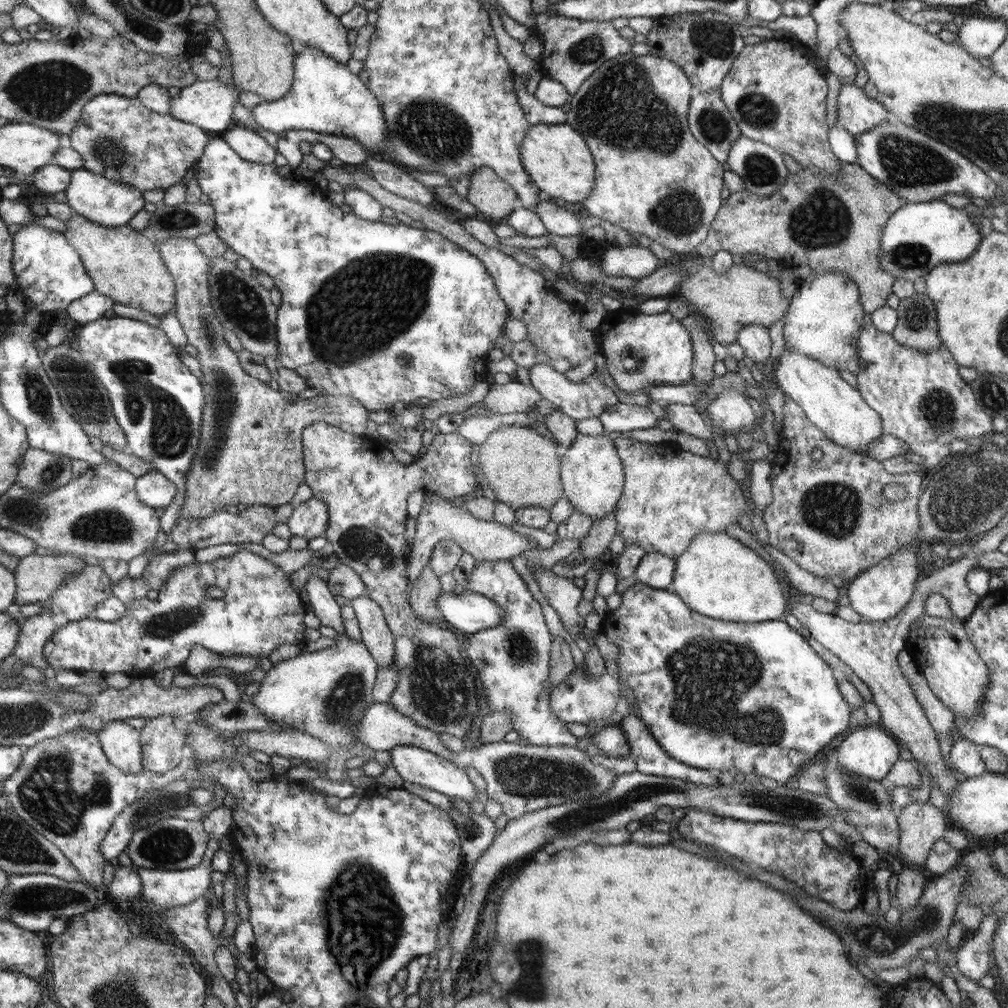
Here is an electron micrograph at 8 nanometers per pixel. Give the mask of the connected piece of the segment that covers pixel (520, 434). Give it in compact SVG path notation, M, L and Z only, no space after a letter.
M512 425L495 430L478 448L478 464L485 475L489 493L515 511L531 506L550 510L562 496L558 447L528 426Z

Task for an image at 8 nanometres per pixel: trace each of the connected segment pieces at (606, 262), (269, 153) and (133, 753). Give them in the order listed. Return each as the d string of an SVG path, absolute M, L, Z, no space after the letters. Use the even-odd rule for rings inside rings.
M640 245L627 247L609 246L598 261L602 273L640 279L652 274L663 263L649 248Z
M239 125L224 134L228 142L243 158L258 164L272 164L278 151L252 128Z
M121 720L109 721L96 732L109 761L126 774L143 770L141 731Z

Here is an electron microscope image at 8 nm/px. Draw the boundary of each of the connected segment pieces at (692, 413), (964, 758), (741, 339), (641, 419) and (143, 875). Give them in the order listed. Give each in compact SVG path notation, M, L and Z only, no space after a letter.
M670 404L666 407L666 419L673 424L676 432L684 431L706 442L713 442L713 428L692 405Z
M958 739L946 757L952 768L967 777L977 777L987 770L979 753L979 745L969 740Z
M747 324L746 328L738 332L737 343L744 349L746 358L750 358L755 364L771 359L772 340L768 327Z
M625 404L616 406L602 412L597 419L602 423L606 432L611 435L630 434L631 430L642 430L656 427L661 419L658 419L650 406L638 406Z
M210 840L201 864L186 870L169 871L166 869L137 867L132 860L128 858L128 854L125 852L122 852L117 858L121 865L134 867L136 869L136 873L138 873L138 877L140 877L140 881L142 881L142 890L139 894L140 898L146 902L149 900L150 904L152 904L156 910L167 910L167 908L173 908L173 906L182 906L192 903L193 900L201 897L206 890L208 890L208 886L212 886L212 884L210 884L210 874L214 870L212 870L210 863L214 853L220 849L219 842L218 840Z

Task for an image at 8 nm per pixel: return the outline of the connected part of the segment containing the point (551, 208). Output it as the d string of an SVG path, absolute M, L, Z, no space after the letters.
M542 199L535 206L537 215L545 223L547 232L558 236L579 236L581 239L581 222L583 215L576 209L573 212L558 206L550 200Z

